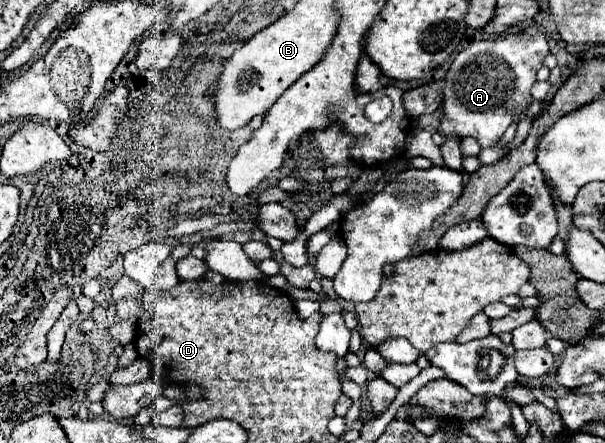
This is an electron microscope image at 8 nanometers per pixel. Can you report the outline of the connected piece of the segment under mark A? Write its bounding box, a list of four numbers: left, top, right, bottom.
[440,28,550,148]

